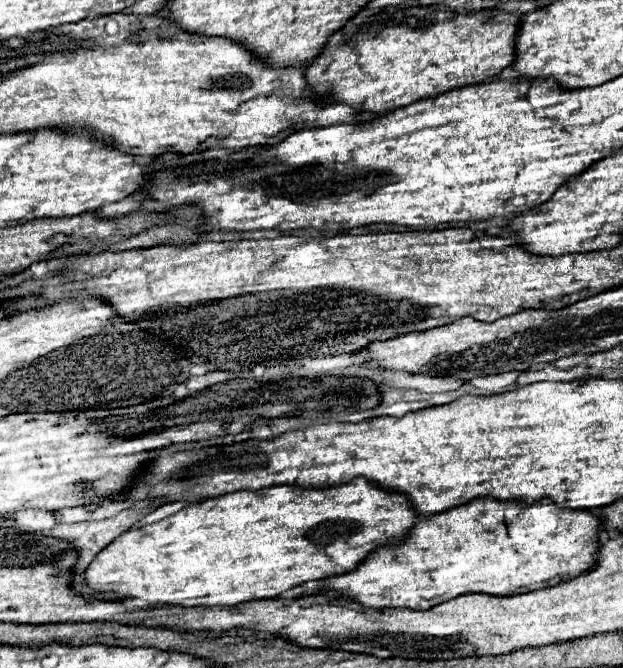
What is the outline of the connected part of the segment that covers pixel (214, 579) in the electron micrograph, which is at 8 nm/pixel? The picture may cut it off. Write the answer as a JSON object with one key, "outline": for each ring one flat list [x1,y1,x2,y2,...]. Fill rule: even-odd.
{"outline":[[355,478,351,482,333,486,333,488,289,488,289,486,269,486,263,488,261,492,231,492,227,496,219,496,217,500,203,500,197,504,189,504,187,508,179,510,173,516,167,516,159,522,153,522,149,526,143,526,139,530,129,530,121,534,117,540,107,544,95,560,87,566,83,574,83,582,87,588,105,594,105,596,115,596,115,598,137,598,141,602,151,602,151,604,169,604,169,606,237,606,241,602,249,600,263,600,263,598,277,598,281,592,307,582,307,580,321,580,325,576,335,576,335,574,345,574,353,570,377,544,385,544,385,540,401,540,401,536,415,524,417,514,411,510,407,498,397,492,385,492,373,482,367,482,365,478]]}

